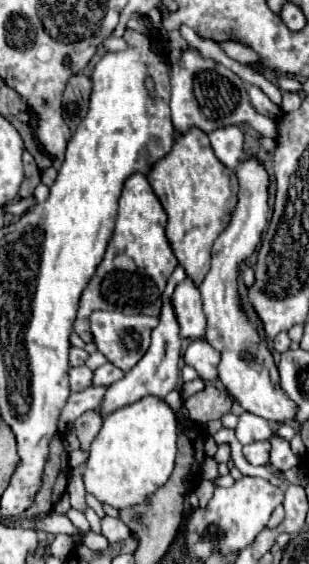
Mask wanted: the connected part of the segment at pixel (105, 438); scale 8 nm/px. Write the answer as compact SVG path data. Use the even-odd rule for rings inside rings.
M143 397L103 419L103 427L91 443L91 453L83 471L85 491L115 509L137 505L171 477L175 455L177 417L173 409L161 397Z

